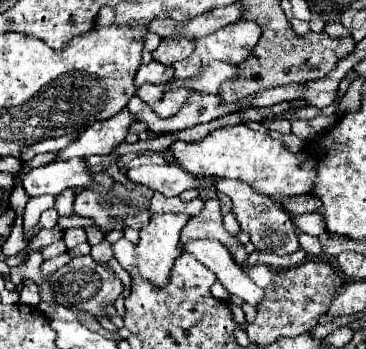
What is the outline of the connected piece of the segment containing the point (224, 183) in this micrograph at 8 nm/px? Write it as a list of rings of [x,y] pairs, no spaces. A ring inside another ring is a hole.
[[[218,179],[216,191],[226,193],[232,199],[232,205],[234,205],[232,211],[234,211],[240,227],[250,233],[250,241],[256,245],[258,251],[268,251],[268,253],[276,253],[276,255],[290,255],[292,251],[296,251],[300,247],[298,235],[292,227],[292,217],[272,197],[258,193],[248,183],[236,181],[236,179]]]

